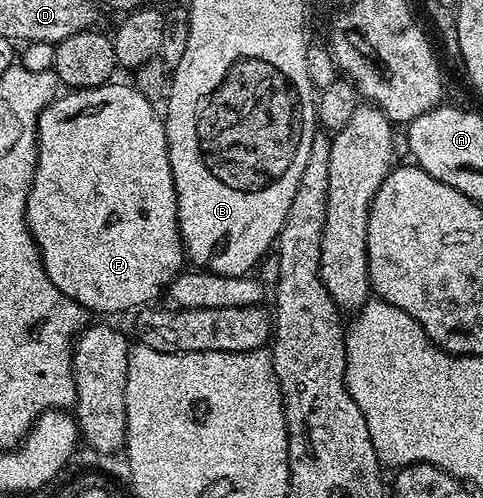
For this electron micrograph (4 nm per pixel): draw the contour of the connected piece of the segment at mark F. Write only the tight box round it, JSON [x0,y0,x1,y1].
[26,83,184,314]

